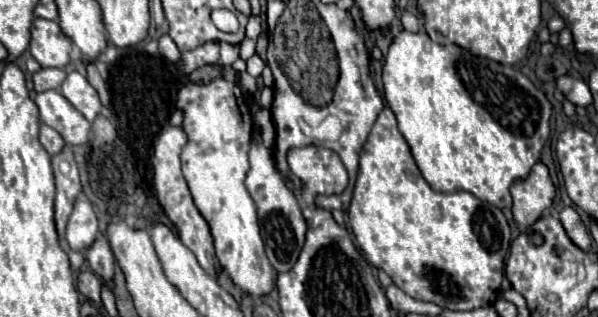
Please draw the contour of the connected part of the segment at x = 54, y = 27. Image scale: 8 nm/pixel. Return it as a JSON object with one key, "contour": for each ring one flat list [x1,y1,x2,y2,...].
{"contour":[[34,18,28,50,42,68,64,68,70,62,72,42,62,34,58,22]]}

